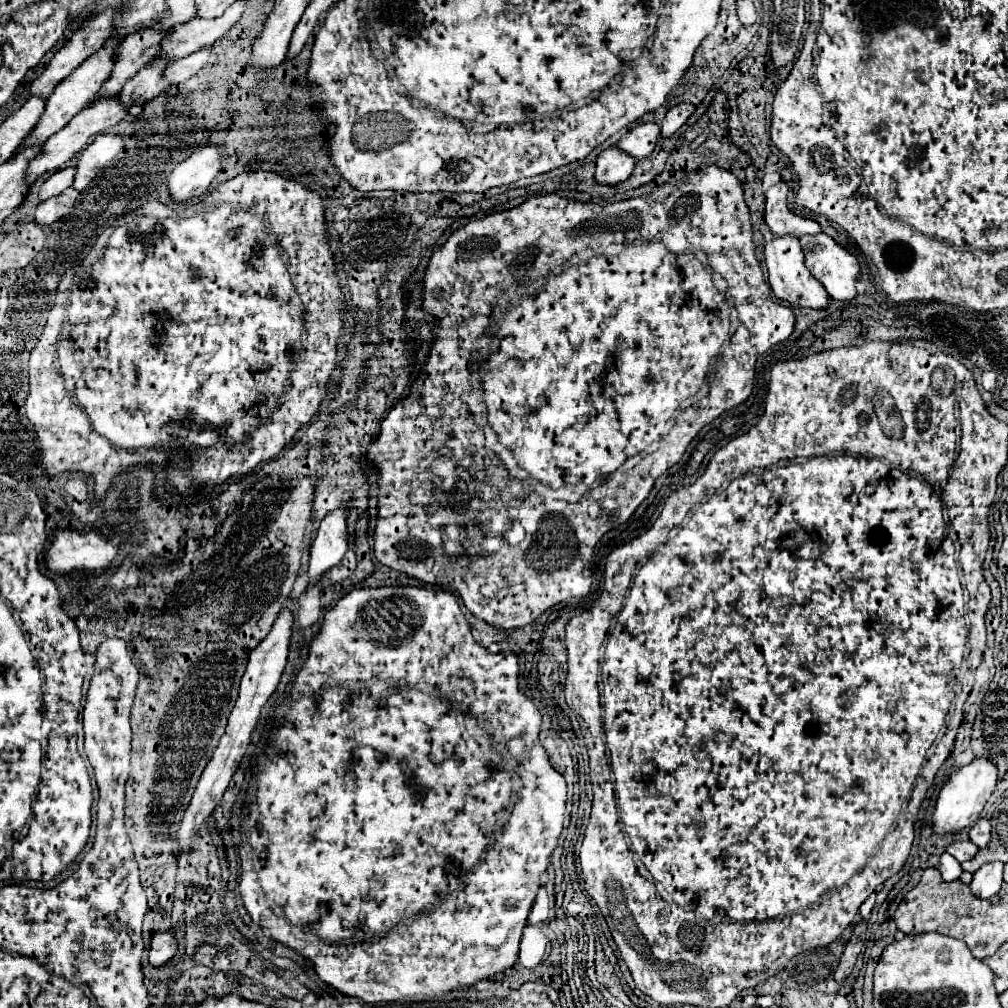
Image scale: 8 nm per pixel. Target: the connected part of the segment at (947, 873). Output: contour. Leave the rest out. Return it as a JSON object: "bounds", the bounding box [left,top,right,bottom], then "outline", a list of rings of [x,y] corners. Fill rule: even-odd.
{"bounds":[937,853,963,881],"outline":[[[943,853],[943,855],[941,855],[941,863],[939,863],[937,869],[941,871],[941,877],[943,877],[945,881],[955,881],[955,879],[959,879],[959,875],[963,873],[961,865],[959,865],[949,853]]]}

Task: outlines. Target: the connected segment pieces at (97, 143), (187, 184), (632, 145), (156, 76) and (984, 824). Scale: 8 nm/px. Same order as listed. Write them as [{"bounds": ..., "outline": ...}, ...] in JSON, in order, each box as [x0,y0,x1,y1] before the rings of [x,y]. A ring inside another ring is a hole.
[{"bounds":[73,135,123,191],"outline":[[[99,135],[89,143],[89,147],[81,153],[75,169],[75,179],[73,179],[73,189],[83,191],[89,181],[121,151],[123,139],[119,135]]]},{"bounds":[167,147,221,205],"outline":[[[203,147],[179,163],[167,177],[167,191],[175,205],[201,197],[221,167],[221,147]]]},{"bounds":[617,123,661,161],"outline":[[[641,123],[635,129],[627,131],[619,139],[617,147],[625,149],[633,159],[639,161],[639,159],[649,157],[653,153],[659,137],[661,137],[661,127],[657,123]]]},{"bounds":[117,57,169,105],"outline":[[[163,57],[155,59],[151,65],[141,69],[135,77],[131,77],[131,81],[125,83],[117,99],[127,105],[145,105],[147,101],[155,99],[163,89],[169,87],[167,81],[163,81],[161,77],[165,65],[169,65],[169,61],[163,61]]]},{"bounds":[969,819,991,847],"outline":[[[979,819],[971,829],[969,829],[969,839],[977,845],[977,847],[987,847],[991,837],[991,825],[987,819]]]}]

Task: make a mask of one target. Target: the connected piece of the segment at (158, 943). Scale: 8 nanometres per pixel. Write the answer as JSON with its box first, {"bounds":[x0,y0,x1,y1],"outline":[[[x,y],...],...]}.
{"bounds":[149,931,177,967],"outline":[[[159,931],[151,939],[151,949],[149,949],[149,963],[153,967],[161,967],[169,963],[177,953],[177,939],[171,931]]]}

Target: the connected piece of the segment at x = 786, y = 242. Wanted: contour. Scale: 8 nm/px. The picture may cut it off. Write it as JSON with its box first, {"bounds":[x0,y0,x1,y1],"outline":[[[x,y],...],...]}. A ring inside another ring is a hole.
{"bounds":[765,229,829,309],"outline":[[[765,229],[765,237],[771,241],[765,241],[765,263],[769,273],[769,283],[777,299],[787,301],[791,305],[811,307],[811,309],[827,309],[829,307],[829,293],[825,287],[813,277],[813,273],[805,267],[805,257],[799,247],[799,241],[795,237],[775,237]]]}

